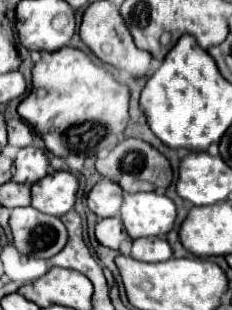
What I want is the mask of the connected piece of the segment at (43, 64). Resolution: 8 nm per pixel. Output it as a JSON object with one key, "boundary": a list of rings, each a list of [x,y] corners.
{"boundary":[[[64,46],[56,52],[40,52],[40,62],[32,68],[30,94],[18,104],[18,114],[56,156],[94,156],[98,150],[116,146],[118,134],[128,124],[130,92],[100,64],[94,64],[82,50]]]}

